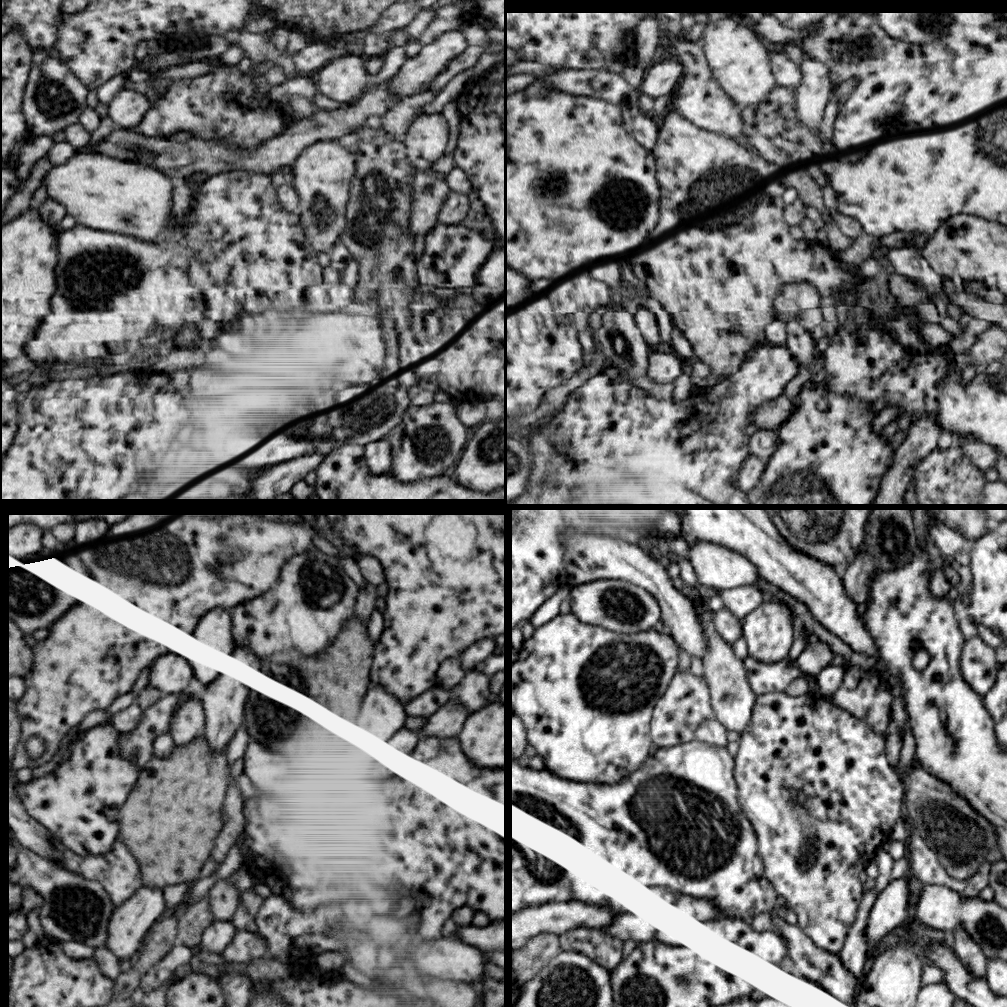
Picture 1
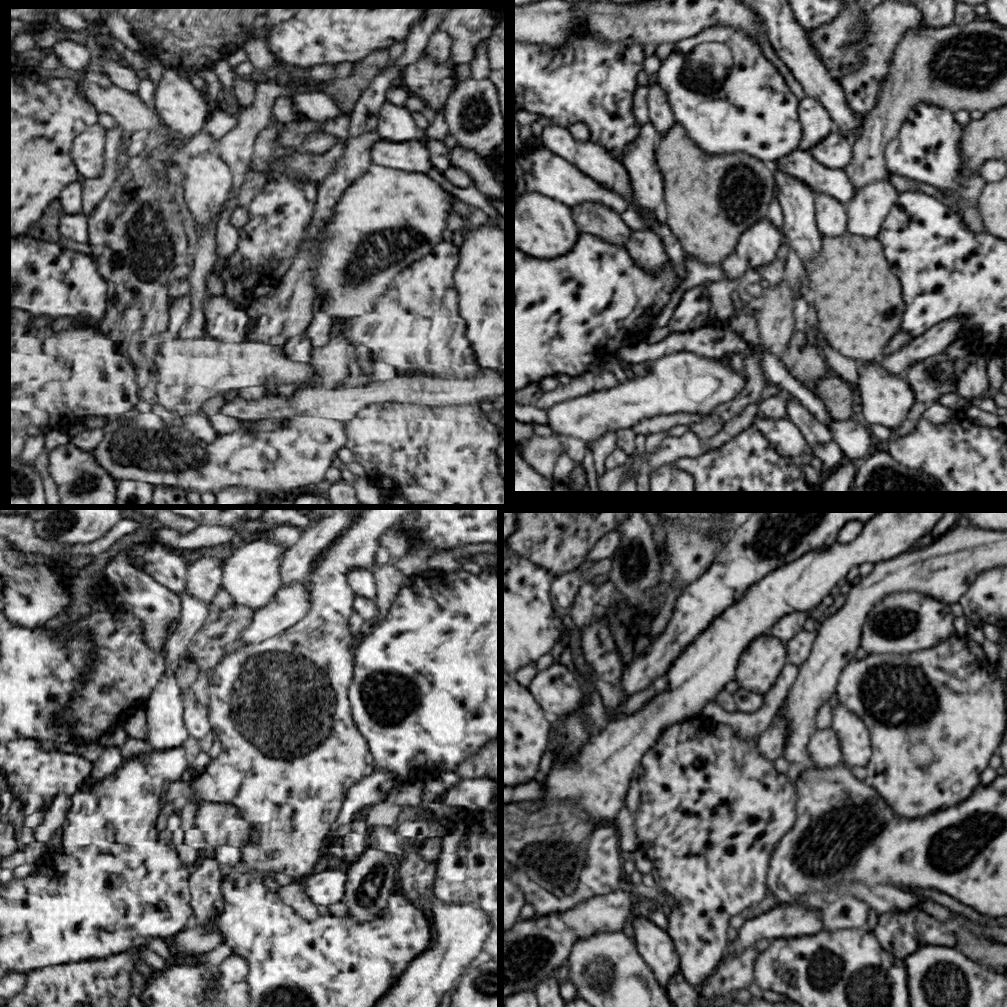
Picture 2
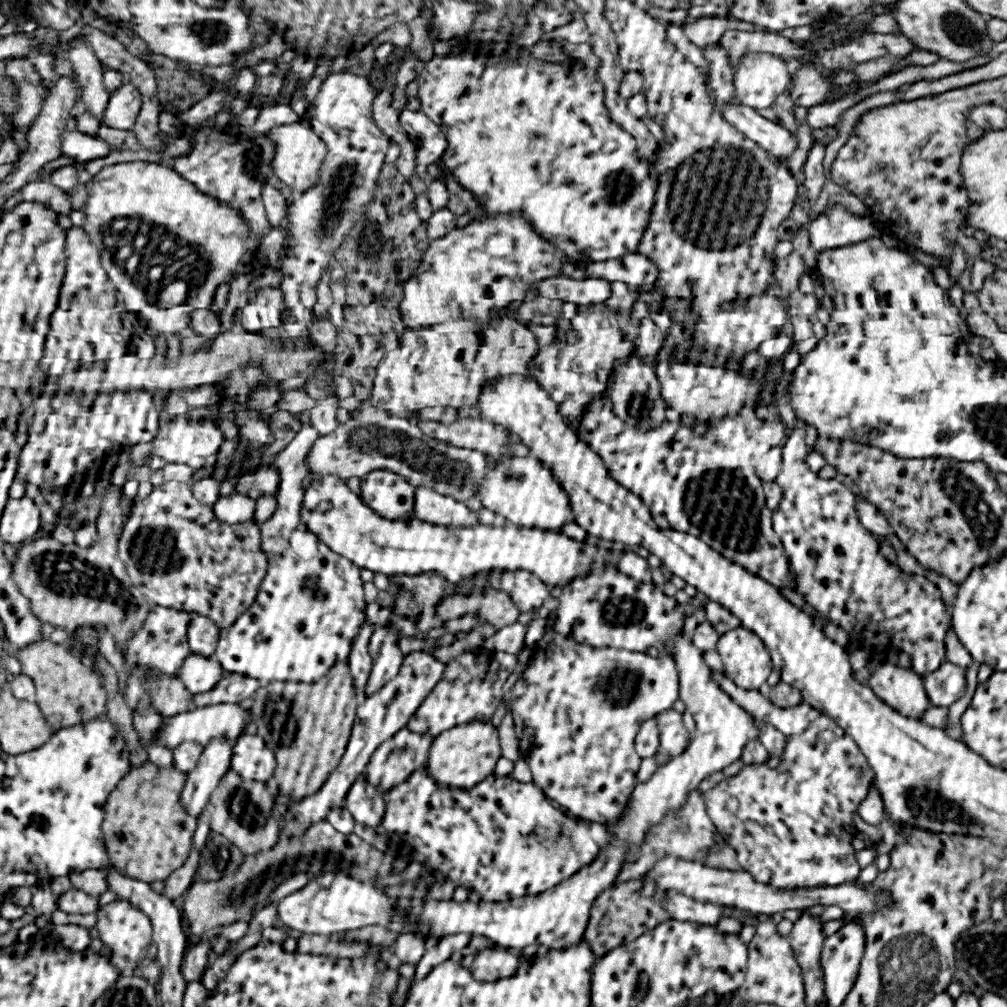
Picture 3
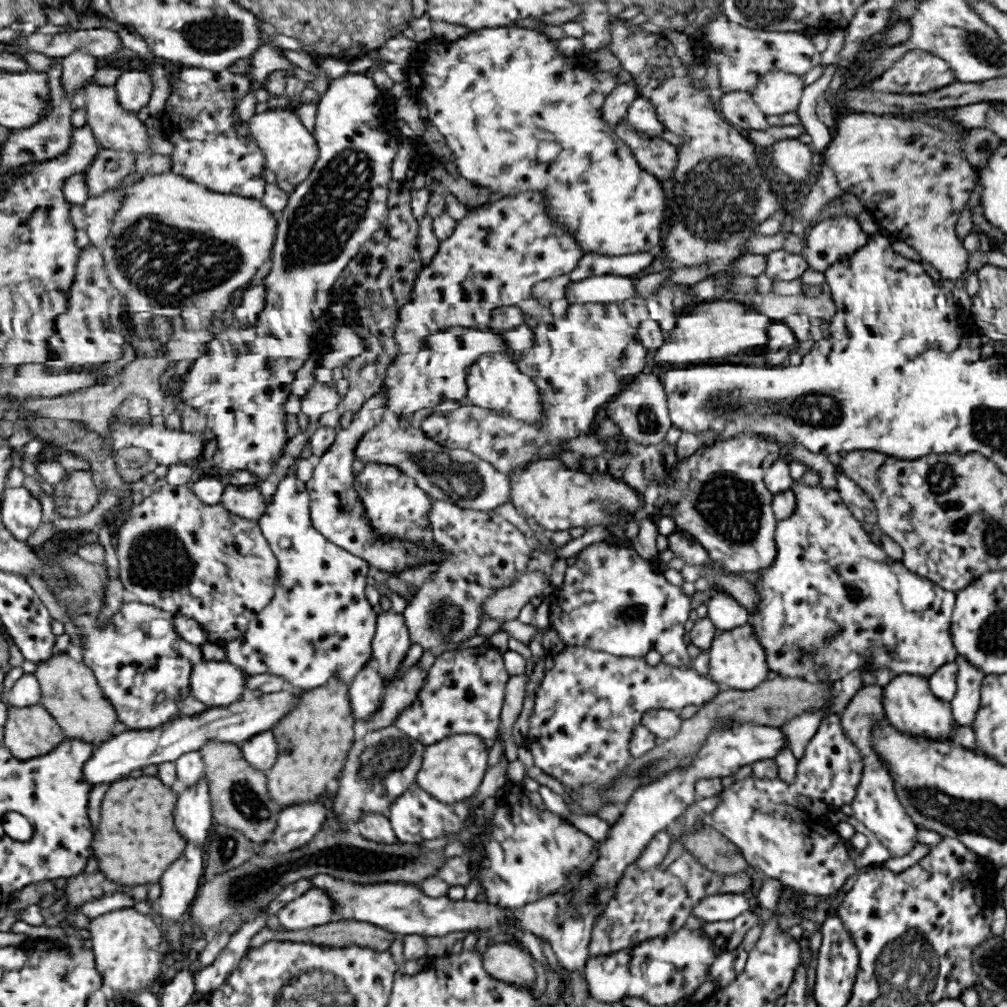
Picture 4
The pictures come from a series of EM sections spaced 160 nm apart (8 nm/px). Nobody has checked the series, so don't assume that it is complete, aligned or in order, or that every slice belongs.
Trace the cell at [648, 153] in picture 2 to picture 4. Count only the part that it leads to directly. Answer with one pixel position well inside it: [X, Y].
[392, 639]

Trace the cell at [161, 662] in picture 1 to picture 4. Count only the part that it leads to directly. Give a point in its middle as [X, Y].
[218, 683]

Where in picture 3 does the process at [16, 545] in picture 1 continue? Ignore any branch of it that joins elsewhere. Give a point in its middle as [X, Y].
[21, 520]

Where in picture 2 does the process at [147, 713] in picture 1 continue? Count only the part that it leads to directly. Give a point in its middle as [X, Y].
[798, 164]

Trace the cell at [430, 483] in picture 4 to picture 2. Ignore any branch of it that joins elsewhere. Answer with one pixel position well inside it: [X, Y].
[296, 455]

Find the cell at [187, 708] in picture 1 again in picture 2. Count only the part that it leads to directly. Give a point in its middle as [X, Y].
[829, 217]

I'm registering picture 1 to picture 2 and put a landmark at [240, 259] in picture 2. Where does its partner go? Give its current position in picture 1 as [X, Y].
[287, 236]

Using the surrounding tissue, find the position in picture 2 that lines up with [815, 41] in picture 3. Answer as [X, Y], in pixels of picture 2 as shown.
[184, 550]

